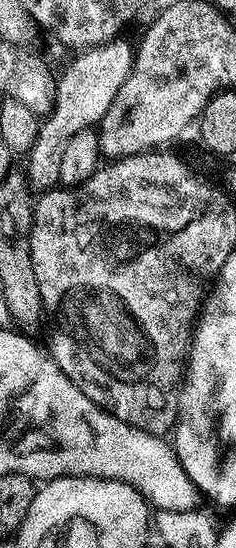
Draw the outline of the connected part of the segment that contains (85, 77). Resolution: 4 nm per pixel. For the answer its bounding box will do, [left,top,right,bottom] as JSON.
[23,40,134,191]

